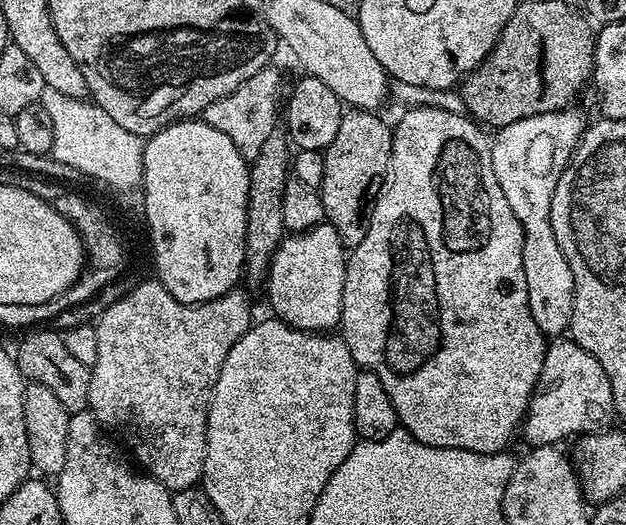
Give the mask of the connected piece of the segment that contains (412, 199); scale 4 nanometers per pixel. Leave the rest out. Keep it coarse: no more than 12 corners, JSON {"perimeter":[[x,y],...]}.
{"perimeter":[[405,109],[338,330],[498,454],[546,349],[489,135]]}

